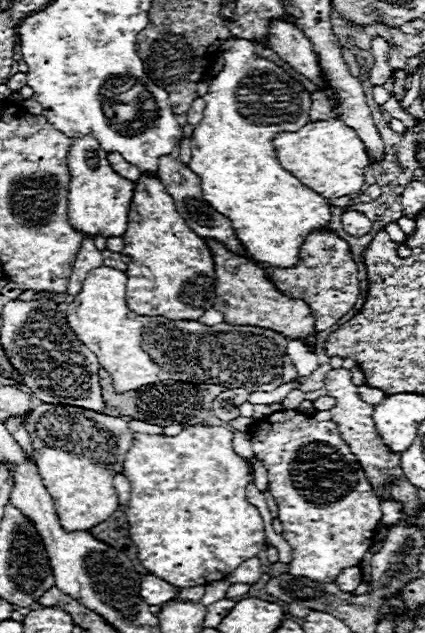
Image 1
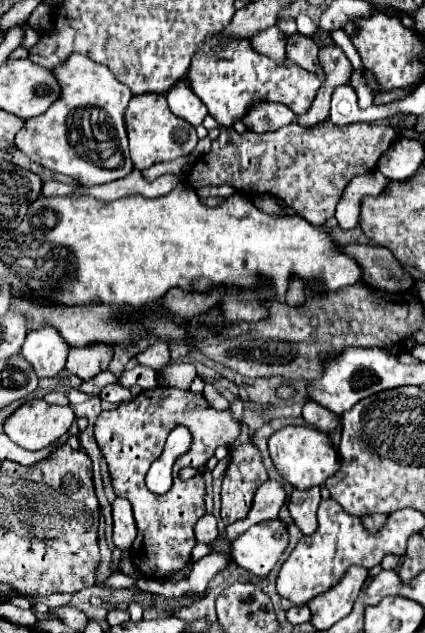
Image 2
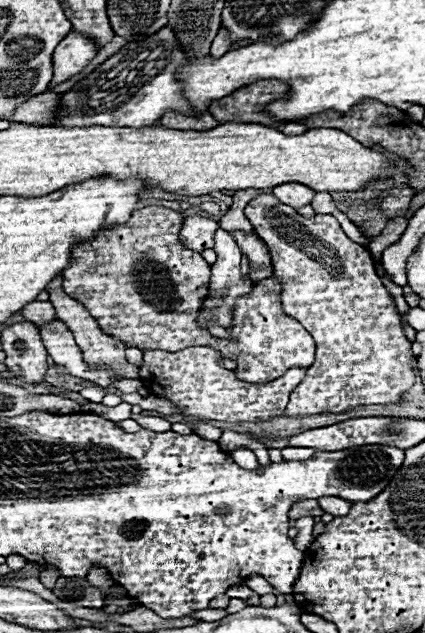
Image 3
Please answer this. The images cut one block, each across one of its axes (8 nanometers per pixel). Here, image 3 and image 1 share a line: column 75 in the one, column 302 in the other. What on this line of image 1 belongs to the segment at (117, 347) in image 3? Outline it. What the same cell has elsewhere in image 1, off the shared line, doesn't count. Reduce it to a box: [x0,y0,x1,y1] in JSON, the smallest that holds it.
[204,238,316,340]

